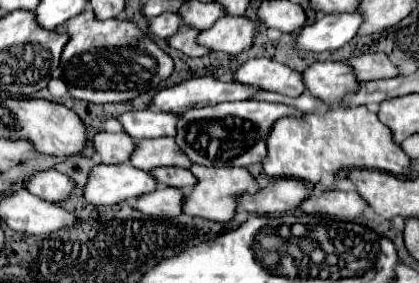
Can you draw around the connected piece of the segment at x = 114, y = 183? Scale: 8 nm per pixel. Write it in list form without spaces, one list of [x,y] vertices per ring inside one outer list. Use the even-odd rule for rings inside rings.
[[[131,163],[95,165],[85,187],[85,199],[93,205],[115,205],[155,189],[157,181],[151,173],[135,169]]]

